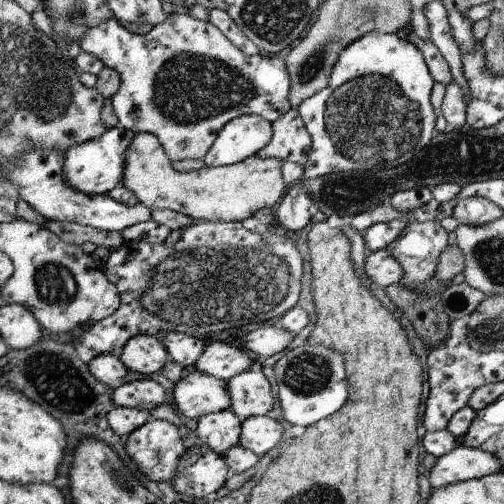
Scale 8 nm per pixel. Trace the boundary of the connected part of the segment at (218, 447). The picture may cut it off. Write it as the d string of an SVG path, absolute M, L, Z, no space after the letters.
M228 408L200 419L195 432L205 446L224 456L240 442L241 428L242 420Z

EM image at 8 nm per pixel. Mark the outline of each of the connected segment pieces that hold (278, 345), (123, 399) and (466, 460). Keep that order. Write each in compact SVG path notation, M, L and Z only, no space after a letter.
M262 326L240 338L240 348L258 356L258 362L284 350L294 338L286 329L278 326Z
M149 377L126 382L113 391L116 407L132 407L150 411L163 404L164 398L166 398L164 387Z
M460 443L454 450L437 458L428 478L433 488L437 489L498 472L501 472L500 458Z

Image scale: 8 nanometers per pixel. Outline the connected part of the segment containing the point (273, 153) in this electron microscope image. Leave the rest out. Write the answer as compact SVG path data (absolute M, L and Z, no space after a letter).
M291 108L285 112L272 123L272 127L273 136L270 142L256 155L263 159L292 161L303 166L311 151L312 139L297 109Z

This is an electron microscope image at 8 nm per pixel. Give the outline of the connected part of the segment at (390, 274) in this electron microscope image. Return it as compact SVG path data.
M387 248L370 253L366 257L363 267L366 277L379 289L399 284L403 275L402 267Z

